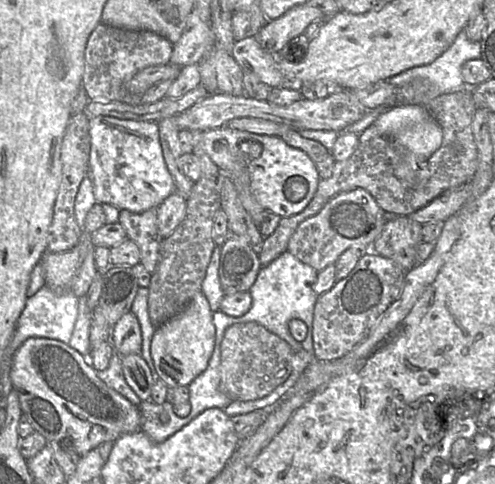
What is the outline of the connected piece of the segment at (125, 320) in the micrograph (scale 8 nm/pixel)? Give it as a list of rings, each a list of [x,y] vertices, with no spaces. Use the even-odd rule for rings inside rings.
[[[131,310],[125,313],[113,327],[112,339],[120,356],[141,354],[142,330],[137,317]]]

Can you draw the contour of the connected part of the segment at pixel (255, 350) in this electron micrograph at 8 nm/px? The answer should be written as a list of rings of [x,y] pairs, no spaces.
[[[256,322],[229,326],[221,341],[219,390],[232,401],[257,400],[284,383],[292,372],[294,351],[289,344]]]

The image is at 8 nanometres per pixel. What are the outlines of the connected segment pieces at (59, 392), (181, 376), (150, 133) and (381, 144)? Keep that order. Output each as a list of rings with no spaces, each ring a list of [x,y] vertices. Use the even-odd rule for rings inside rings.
[[[29,338],[15,352],[10,370],[22,414],[48,442],[68,439],[80,456],[123,434],[141,429],[138,406],[99,378],[88,358],[68,344],[48,338]]]
[[[200,291],[181,312],[156,328],[151,353],[157,374],[167,387],[188,387],[207,368],[216,338],[213,313],[206,296]]]
[[[91,117],[89,175],[97,203],[141,213],[157,208],[175,190],[175,182],[164,160],[159,126],[152,121]]]
[[[471,87],[443,94],[433,99],[426,108],[443,131],[443,141],[438,150],[428,159],[426,165],[411,181],[401,181],[394,175],[400,160],[401,147],[392,139],[382,135],[373,125],[359,135],[355,152],[346,160],[336,162],[332,176],[319,181],[314,197],[299,213],[282,217],[278,227],[264,238],[259,260],[261,268],[267,266],[287,251],[291,236],[305,219],[316,215],[333,197],[361,188],[366,190],[386,213],[395,216],[409,216],[424,207],[449,189],[468,183],[478,166],[477,148],[472,133],[472,121],[477,111]]]

